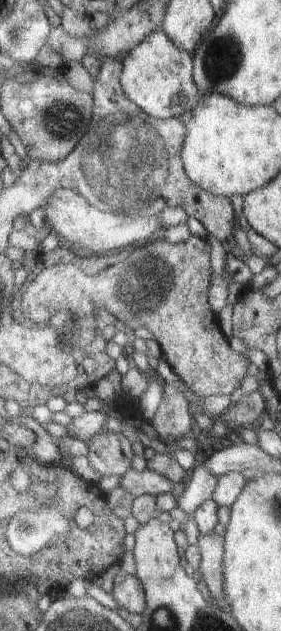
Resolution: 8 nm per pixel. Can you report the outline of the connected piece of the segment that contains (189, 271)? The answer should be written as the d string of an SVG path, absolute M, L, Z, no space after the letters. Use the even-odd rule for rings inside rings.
M191 235L187 240L175 244L156 237L129 250L131 254L123 262L109 265L94 275L88 275L77 263L64 260L31 277L29 288L25 291L21 303L24 317L42 327L48 326L49 318L56 312L61 310L69 312L77 316L75 322L75 329L79 329L77 340L89 343L97 335L92 312L96 308L104 308L127 328L146 329L159 345L164 361L192 393L197 396L230 395L240 386L241 378L251 366L244 356L229 348L227 338L219 329L216 313L207 304L206 292L211 280L209 244L204 239Z

